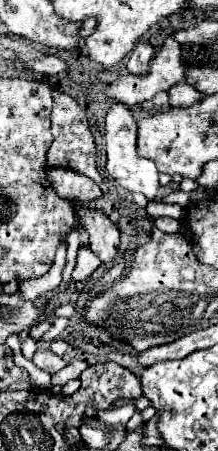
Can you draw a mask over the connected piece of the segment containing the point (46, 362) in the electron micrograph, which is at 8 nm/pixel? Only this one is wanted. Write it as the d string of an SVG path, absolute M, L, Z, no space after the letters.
M38 349L32 361L34 361L40 369L44 369L44 371L48 371L48 373L56 373L56 371L60 371L60 369L66 367L66 361L64 361L60 355L56 355L56 353L48 351L48 349Z

